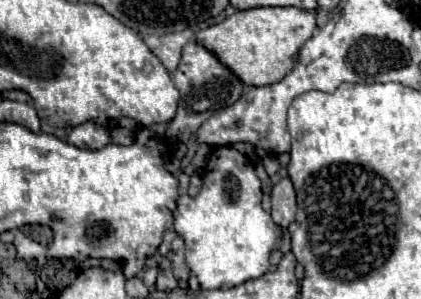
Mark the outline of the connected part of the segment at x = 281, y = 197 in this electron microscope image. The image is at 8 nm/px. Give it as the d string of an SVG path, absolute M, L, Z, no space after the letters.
M289 178L279 180L273 190L271 190L271 216L273 222L287 228L291 222L295 222L295 212L297 212L297 202L295 202L295 190Z

